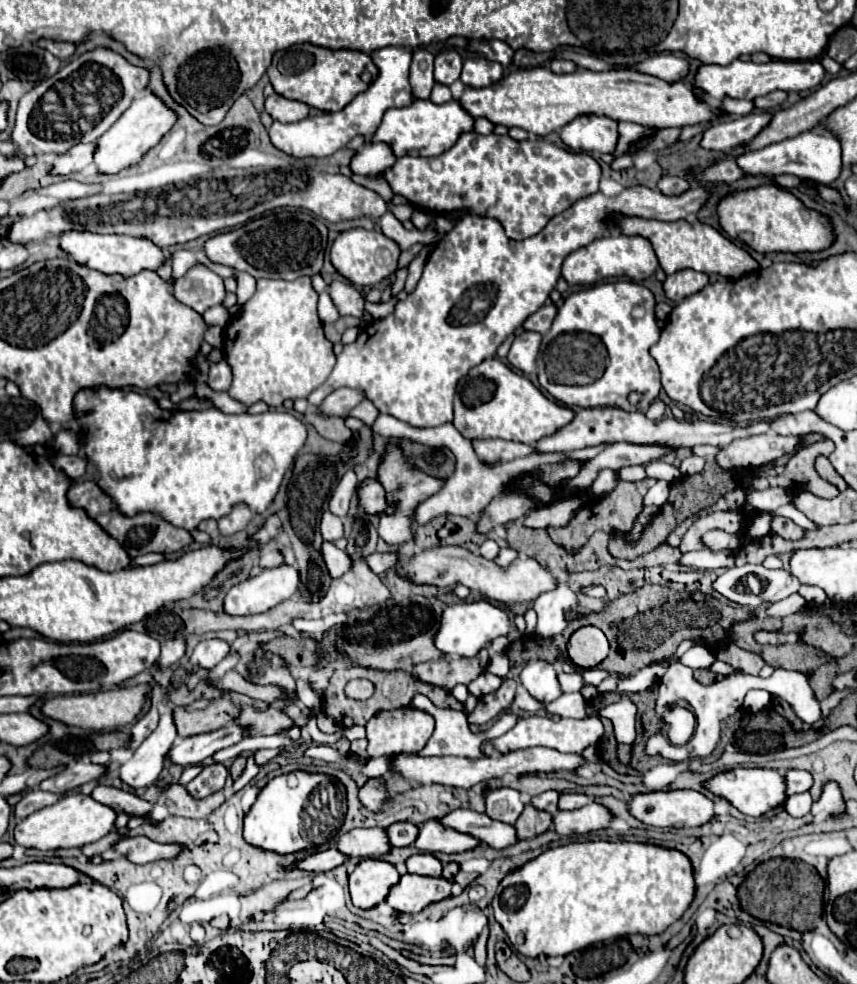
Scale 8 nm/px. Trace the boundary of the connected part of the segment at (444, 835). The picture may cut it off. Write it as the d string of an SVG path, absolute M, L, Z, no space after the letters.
M426 822L420 826L420 834L418 834L414 846L418 850L430 852L430 854L436 854L436 852L458 854L458 852L474 850L478 846L478 840L470 834L462 834L440 822Z

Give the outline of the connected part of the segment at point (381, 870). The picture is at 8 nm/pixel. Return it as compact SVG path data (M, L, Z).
M362 860L350 874L350 896L358 908L374 908L386 900L392 886L400 882L394 864L384 860Z

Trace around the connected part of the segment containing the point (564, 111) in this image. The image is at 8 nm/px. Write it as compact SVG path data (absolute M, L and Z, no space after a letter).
M522 68L488 88L466 88L460 98L462 106L474 116L484 116L492 124L516 126L536 136L548 136L582 114L606 116L616 122L636 122L654 128L684 128L698 122L718 118L720 108L710 108L694 98L692 88L684 82L666 84L654 76L640 72L590 72L576 70L572 74L554 74L550 68Z

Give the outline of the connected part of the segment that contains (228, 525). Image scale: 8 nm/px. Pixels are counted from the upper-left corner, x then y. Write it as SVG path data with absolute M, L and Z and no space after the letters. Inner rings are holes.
M234 506L234 510L226 518L218 520L218 530L222 536L232 536L244 530L250 520L252 520L252 512L246 510L246 506Z

